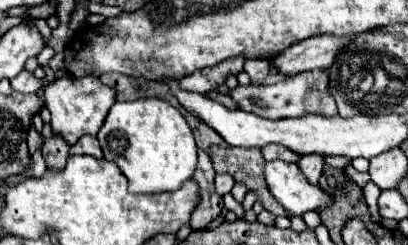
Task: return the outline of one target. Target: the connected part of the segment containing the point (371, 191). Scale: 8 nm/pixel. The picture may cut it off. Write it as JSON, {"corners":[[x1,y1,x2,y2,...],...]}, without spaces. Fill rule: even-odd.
{"corners":[[370,181,363,188,363,191,364,191,366,203,369,207,371,219,375,223,379,223,380,222,380,215,379,215,377,201,380,196,381,190,372,181]]}

